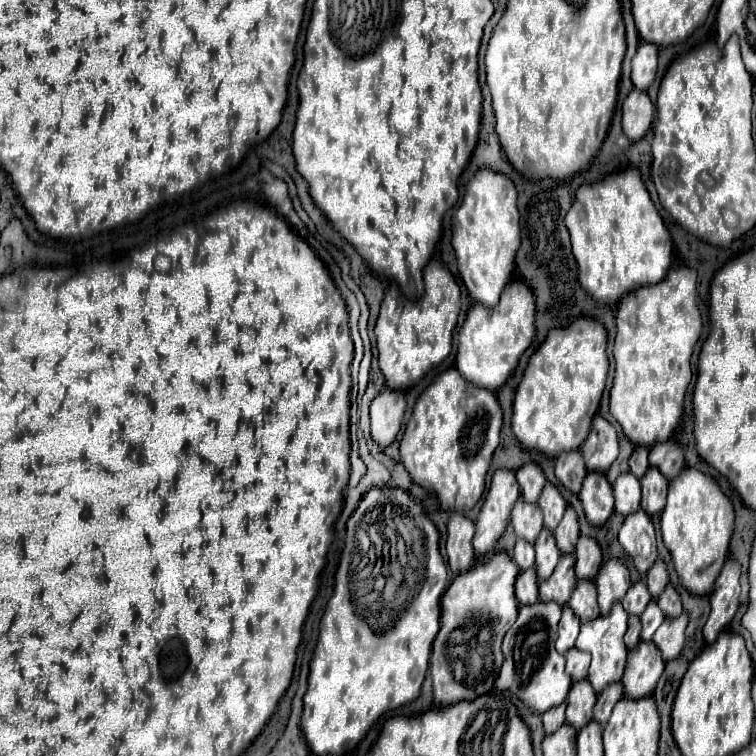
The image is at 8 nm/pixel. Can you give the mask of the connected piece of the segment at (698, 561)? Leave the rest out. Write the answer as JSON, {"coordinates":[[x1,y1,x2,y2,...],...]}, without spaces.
{"coordinates":[[685,468,677,478,671,480,667,506,661,514,661,534,665,546,671,552,671,560,681,578,681,584,689,594,709,596,713,592,715,578,729,558,733,522,733,504,713,478,695,468]]}

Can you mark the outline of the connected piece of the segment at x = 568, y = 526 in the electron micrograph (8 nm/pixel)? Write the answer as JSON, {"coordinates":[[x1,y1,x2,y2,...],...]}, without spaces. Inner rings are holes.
{"coordinates":[[571,506,565,510,565,516,555,530,555,540,557,540,561,554,573,554,575,552,575,544,579,540,579,524,577,524,577,514]]}

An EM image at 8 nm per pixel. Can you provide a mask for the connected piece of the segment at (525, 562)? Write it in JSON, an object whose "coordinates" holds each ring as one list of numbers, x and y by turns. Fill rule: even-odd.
{"coordinates":[[517,540,515,544,515,552,513,552,513,560,517,562,517,566,521,570,529,570,535,566,535,550,533,550,533,544,525,542,525,540]]}

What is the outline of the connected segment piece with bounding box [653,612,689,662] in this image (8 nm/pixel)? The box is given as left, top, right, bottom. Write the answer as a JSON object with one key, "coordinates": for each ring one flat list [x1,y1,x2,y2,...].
{"coordinates":[[683,612,679,618,665,620,665,622,659,626,659,630,655,632,653,642,655,642,657,648,661,650,665,662,677,658,679,652,683,650,687,620,689,620,689,618,687,618,687,612]]}

